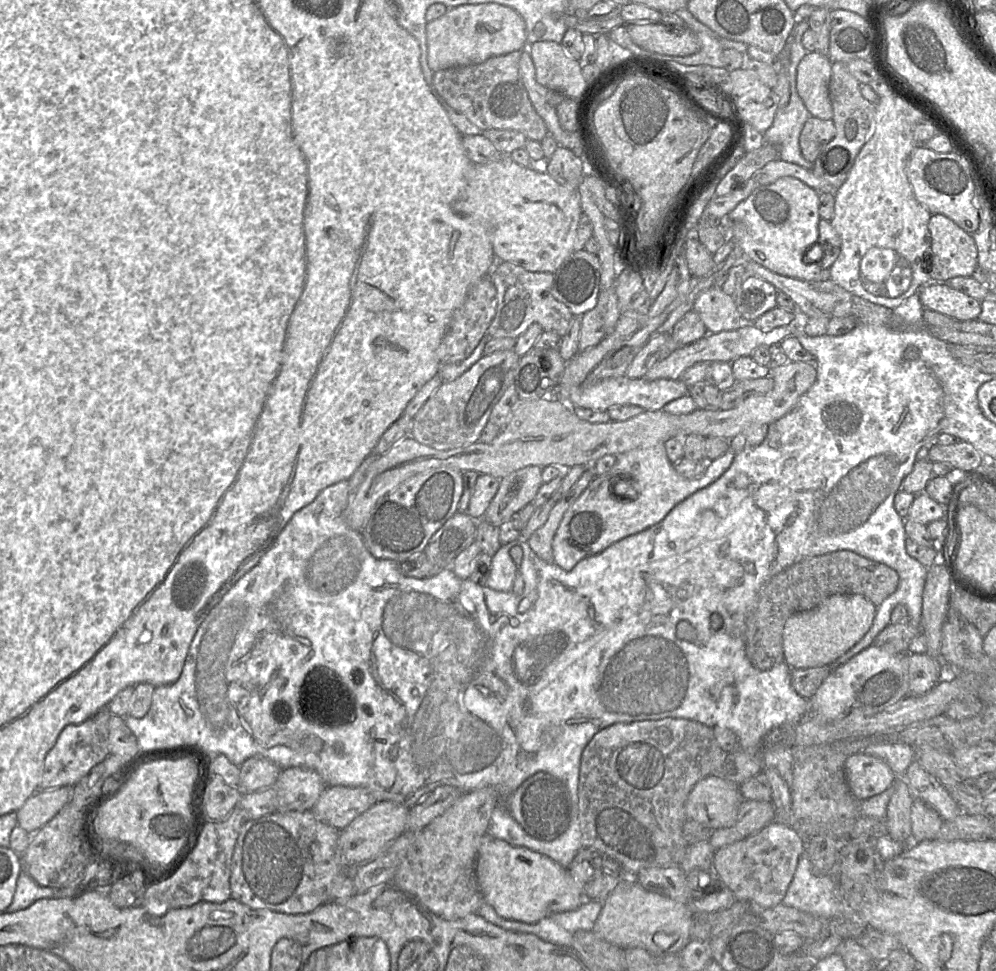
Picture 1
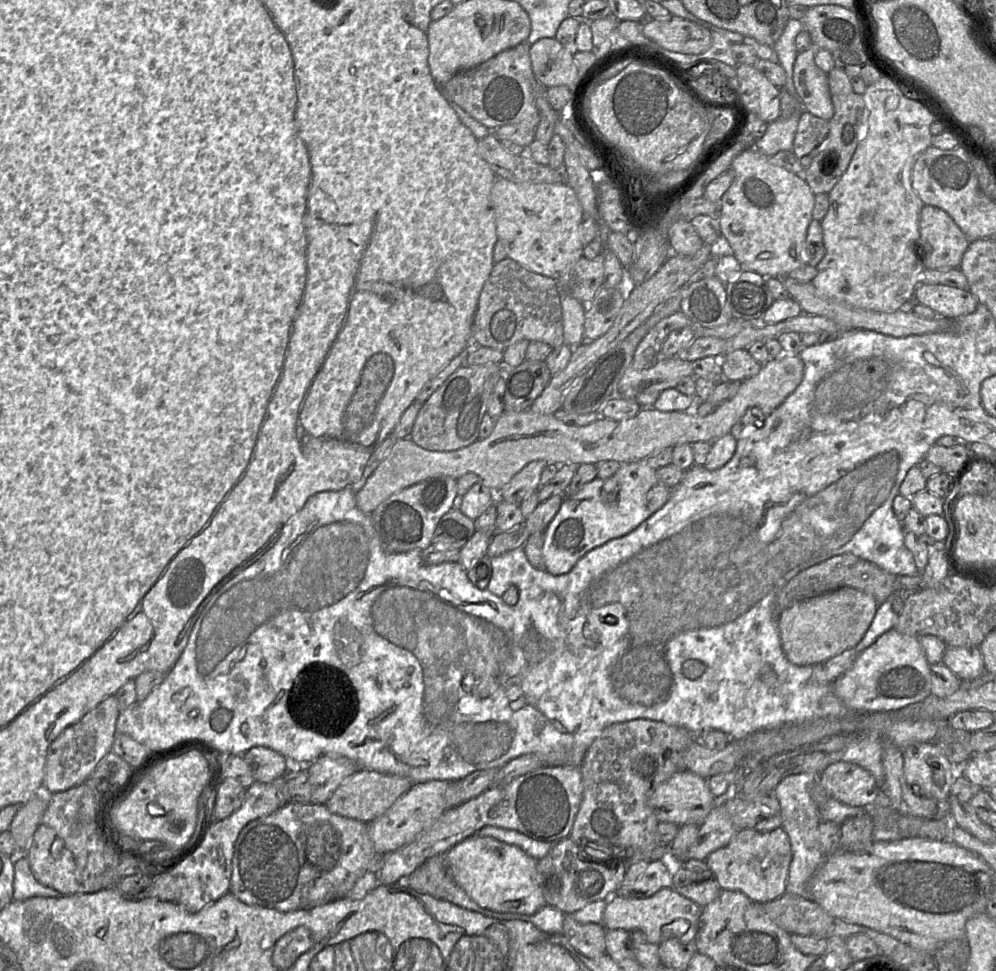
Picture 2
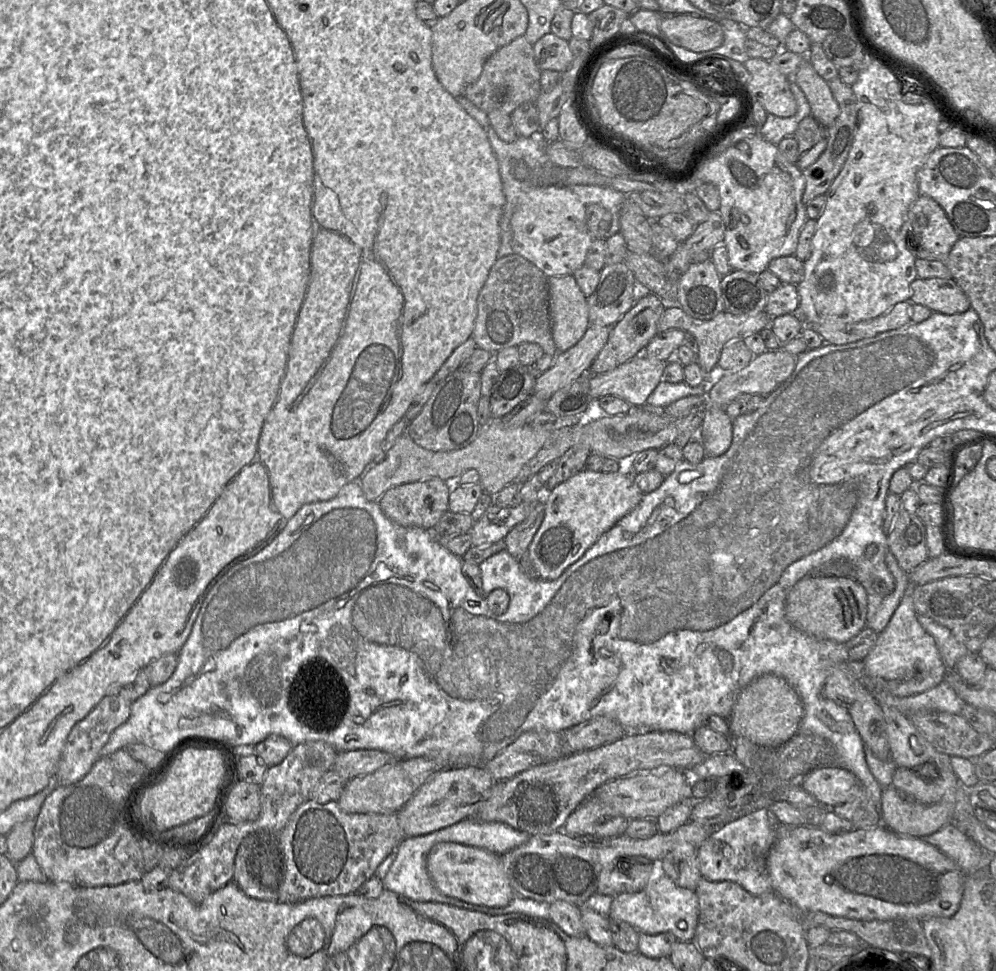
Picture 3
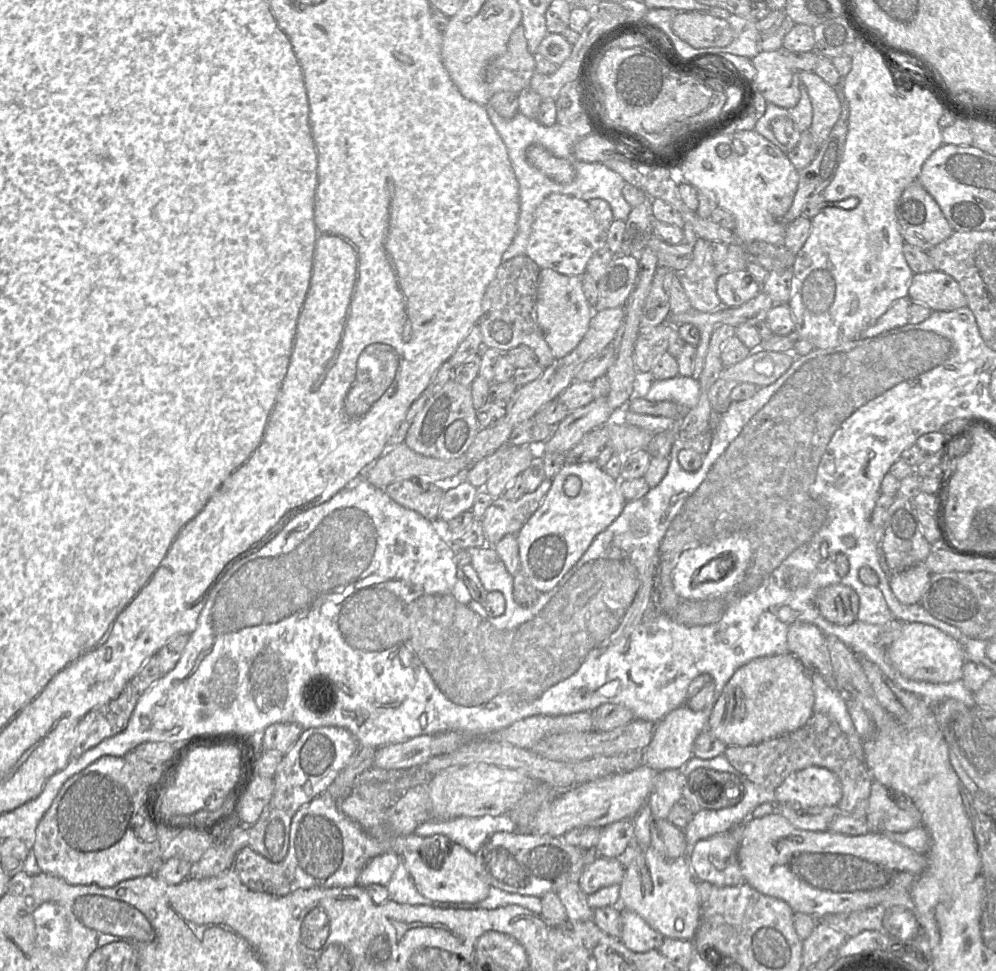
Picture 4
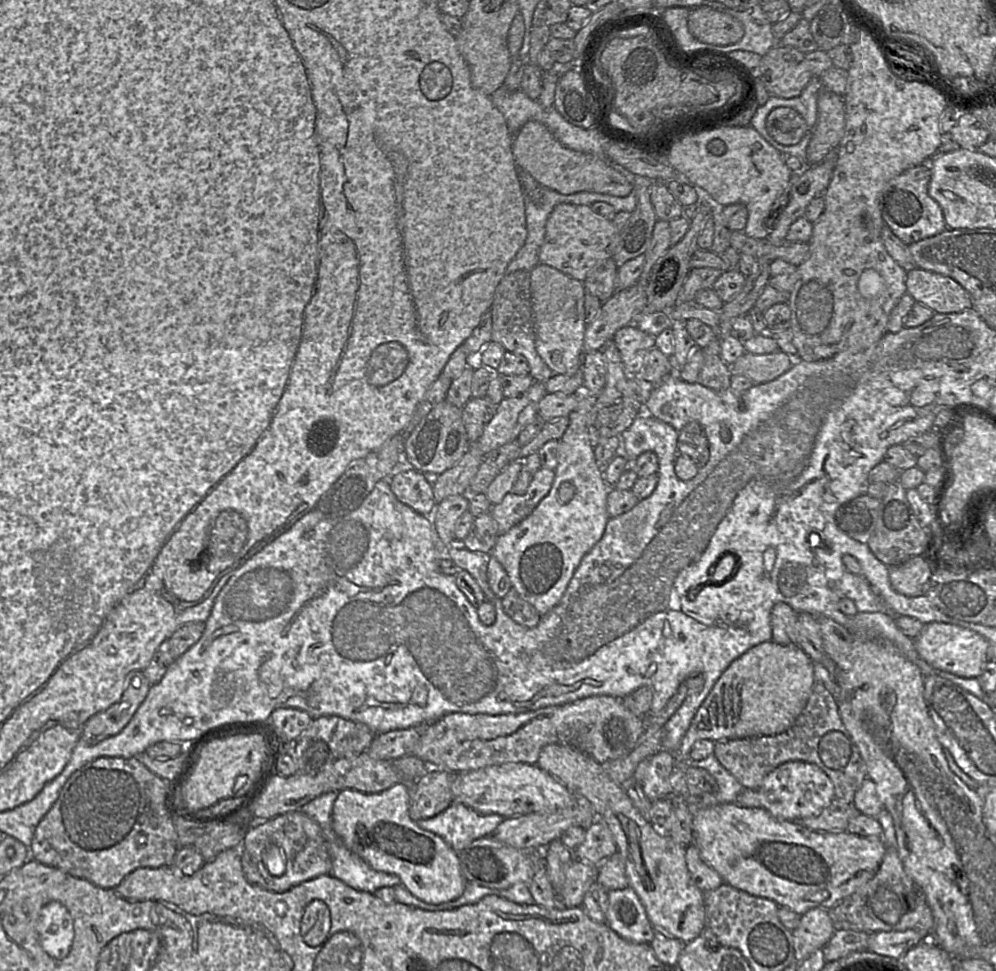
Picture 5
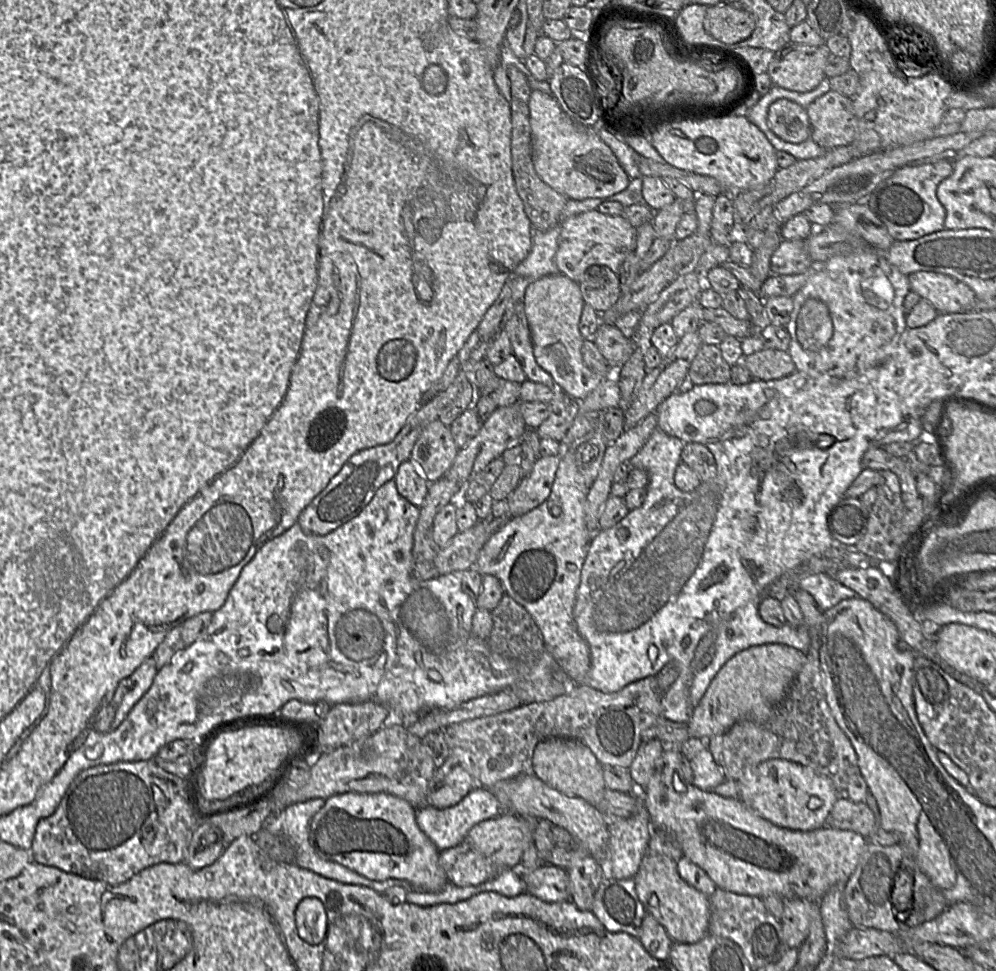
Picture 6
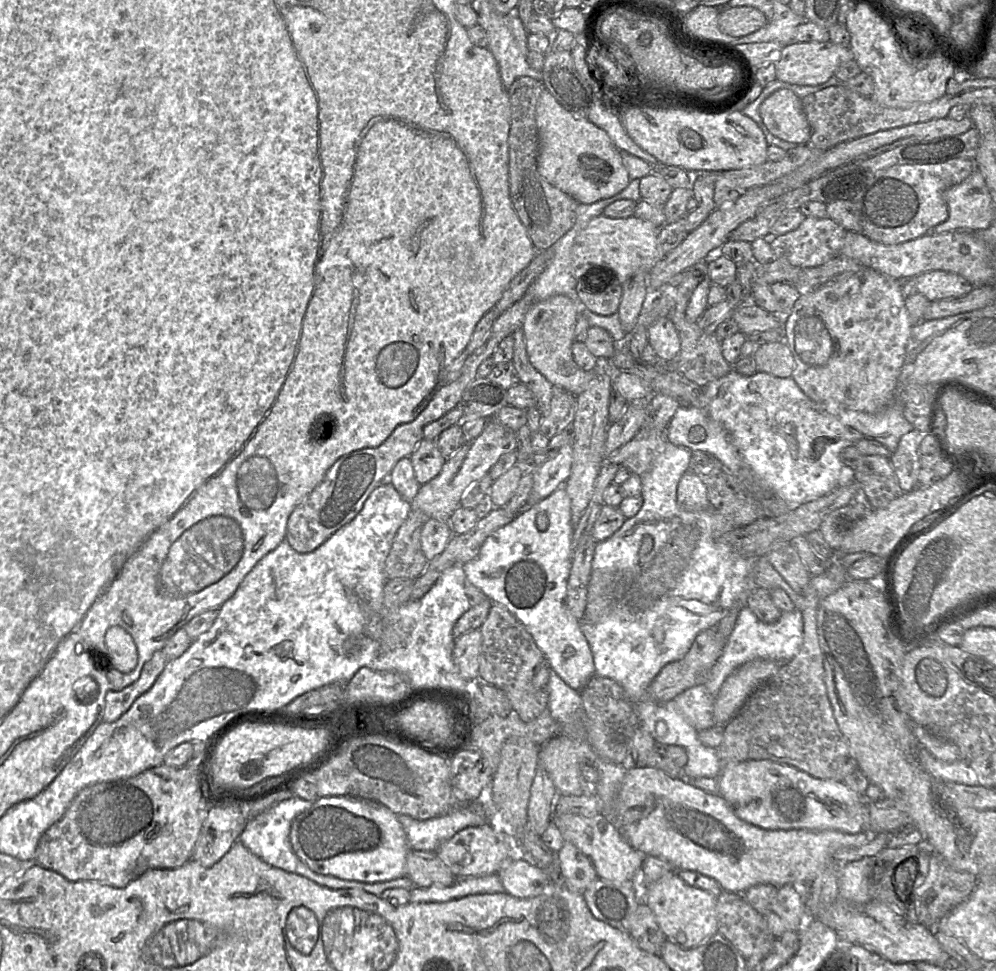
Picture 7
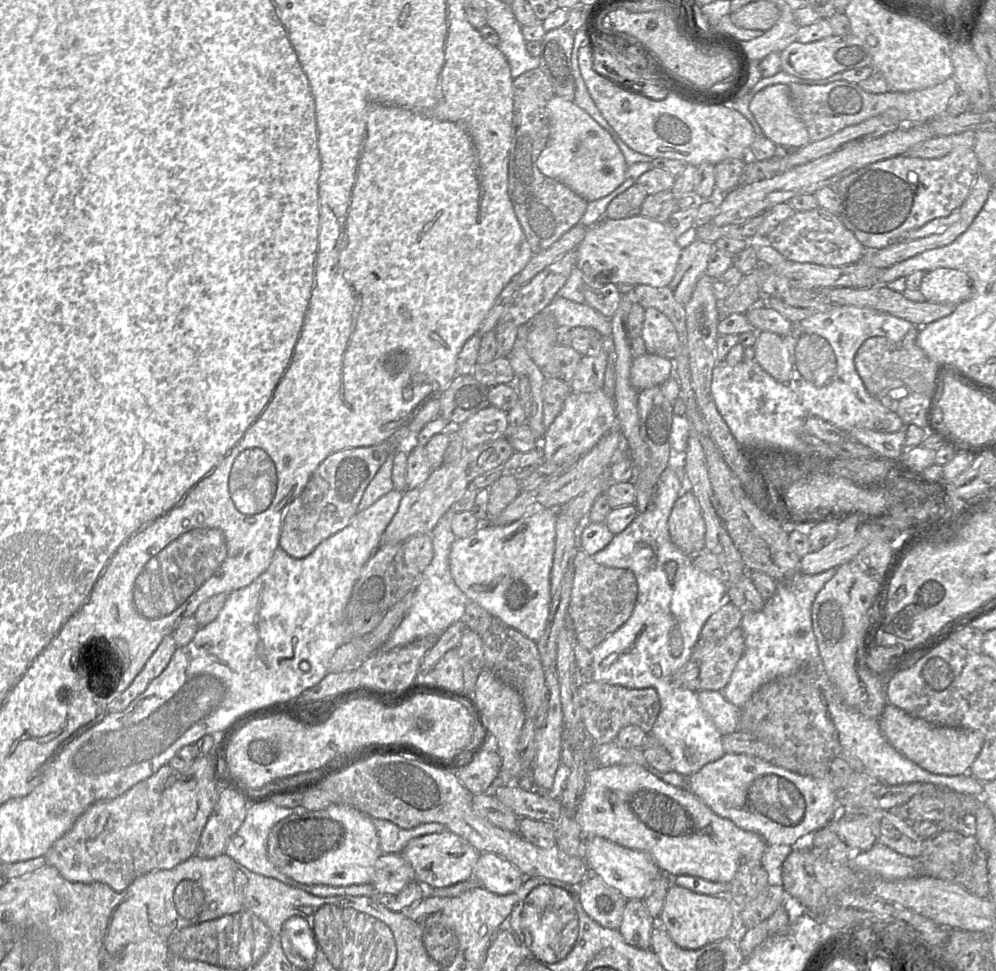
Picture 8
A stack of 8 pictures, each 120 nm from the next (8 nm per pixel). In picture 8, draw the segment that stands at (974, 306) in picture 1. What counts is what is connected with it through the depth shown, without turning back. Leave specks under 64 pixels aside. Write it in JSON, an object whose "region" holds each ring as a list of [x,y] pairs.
{"region":[[[937,268],[925,273],[919,290],[926,301],[958,305],[970,298],[973,283],[963,271]]]}

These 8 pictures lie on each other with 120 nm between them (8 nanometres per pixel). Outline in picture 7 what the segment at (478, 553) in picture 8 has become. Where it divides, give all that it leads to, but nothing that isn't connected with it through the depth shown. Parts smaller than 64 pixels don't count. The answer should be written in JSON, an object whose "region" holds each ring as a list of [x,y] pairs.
{"region":[[[564,486],[549,497],[529,505],[510,523],[493,532],[482,544],[479,554],[463,564],[466,580],[478,587],[493,604],[506,607],[532,635],[550,668],[575,691],[581,691],[595,675],[589,643],[577,619],[565,604],[572,566],[572,539],[575,526],[571,518],[571,500]]]}

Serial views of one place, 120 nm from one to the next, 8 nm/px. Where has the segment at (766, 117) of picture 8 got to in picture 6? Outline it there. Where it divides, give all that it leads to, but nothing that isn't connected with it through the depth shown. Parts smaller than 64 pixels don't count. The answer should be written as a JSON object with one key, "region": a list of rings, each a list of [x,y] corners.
{"region":[[[788,99],[773,102],[767,113],[770,129],[780,139],[793,144],[811,137],[811,126],[804,107]]]}

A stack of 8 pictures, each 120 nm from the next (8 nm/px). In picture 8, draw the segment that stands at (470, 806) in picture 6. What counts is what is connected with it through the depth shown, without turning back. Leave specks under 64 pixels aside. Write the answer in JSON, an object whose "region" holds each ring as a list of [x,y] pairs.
{"region":[[[372,819],[372,822],[377,832],[379,849],[382,854],[400,854],[410,840],[446,831],[445,827],[438,823],[427,823],[412,829],[402,829],[387,820]]]}

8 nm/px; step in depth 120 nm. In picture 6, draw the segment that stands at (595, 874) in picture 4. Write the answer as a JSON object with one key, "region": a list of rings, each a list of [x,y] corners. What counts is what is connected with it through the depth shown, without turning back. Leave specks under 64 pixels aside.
{"region":[[[542,863],[523,876],[527,893],[547,902],[569,900],[569,877],[566,869]]]}

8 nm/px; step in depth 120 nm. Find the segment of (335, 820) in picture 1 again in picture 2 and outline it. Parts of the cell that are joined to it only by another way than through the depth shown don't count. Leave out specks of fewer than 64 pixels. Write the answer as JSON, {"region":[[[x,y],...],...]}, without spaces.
{"region":[[[360,769],[344,780],[332,793],[325,805],[336,815],[370,823],[381,816],[413,783],[403,777]]]}

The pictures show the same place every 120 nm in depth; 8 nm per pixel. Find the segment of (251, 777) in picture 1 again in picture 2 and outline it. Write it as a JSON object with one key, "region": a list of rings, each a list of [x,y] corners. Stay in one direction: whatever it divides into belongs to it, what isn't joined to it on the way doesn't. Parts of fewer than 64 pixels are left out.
{"region":[[[263,746],[249,749],[243,754],[256,782],[271,782],[283,777],[290,762],[280,753]]]}

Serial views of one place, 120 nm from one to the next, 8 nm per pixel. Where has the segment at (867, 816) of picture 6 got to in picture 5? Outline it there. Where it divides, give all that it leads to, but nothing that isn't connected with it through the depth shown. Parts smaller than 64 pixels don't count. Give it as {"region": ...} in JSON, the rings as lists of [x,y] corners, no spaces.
{"region":[[[835,798],[818,816],[805,818],[799,821],[799,824],[817,832],[844,832],[849,821],[857,814],[860,813],[853,803]]]}

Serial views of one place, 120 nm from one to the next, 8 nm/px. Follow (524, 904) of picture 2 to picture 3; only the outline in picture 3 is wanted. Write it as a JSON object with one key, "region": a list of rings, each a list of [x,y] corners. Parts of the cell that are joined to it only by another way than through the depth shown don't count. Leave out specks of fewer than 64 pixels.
{"region":[[[442,842],[432,847],[426,860],[435,886],[445,895],[488,907],[506,906],[516,895],[511,888],[501,855],[460,843]]]}

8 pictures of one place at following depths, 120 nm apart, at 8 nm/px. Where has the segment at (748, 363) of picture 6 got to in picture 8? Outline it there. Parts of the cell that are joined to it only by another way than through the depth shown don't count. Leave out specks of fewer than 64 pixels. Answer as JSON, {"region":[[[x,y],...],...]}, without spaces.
{"region":[[[769,331],[756,332],[755,361],[776,381],[788,384],[792,365],[783,337]]]}

